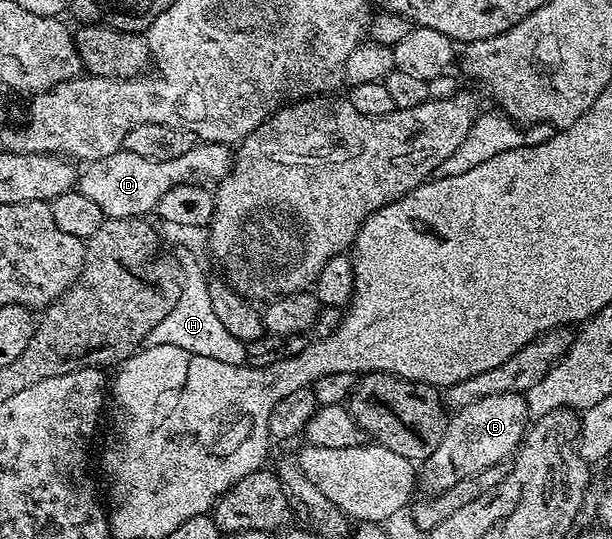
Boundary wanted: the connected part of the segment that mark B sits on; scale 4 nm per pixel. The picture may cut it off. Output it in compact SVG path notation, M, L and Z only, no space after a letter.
M517 393L488 395L479 402L458 408L450 416L438 448L429 458L422 460L419 469L420 490L425 490L422 491L425 493L440 493L451 489L455 481L463 481L467 477L478 475L491 465L506 462L520 447L528 425L527 400Z

